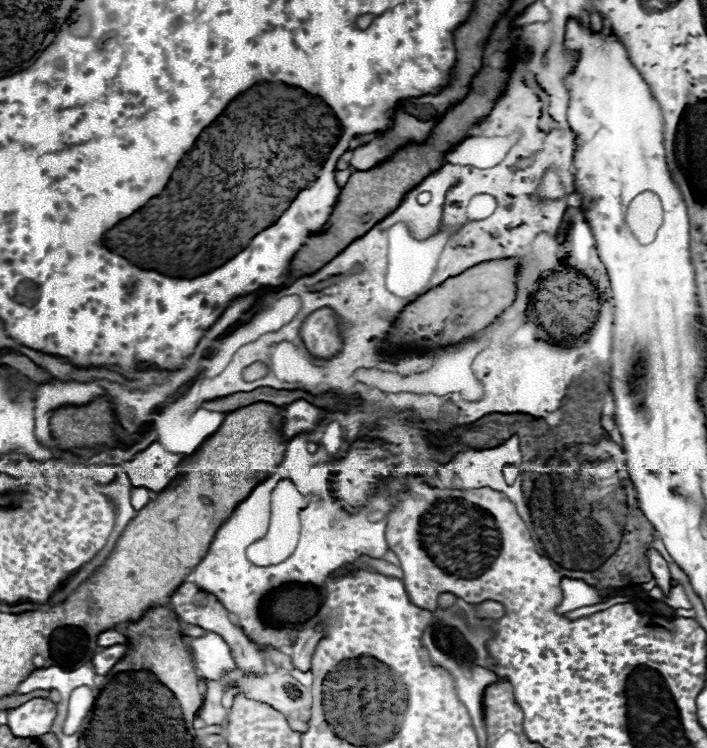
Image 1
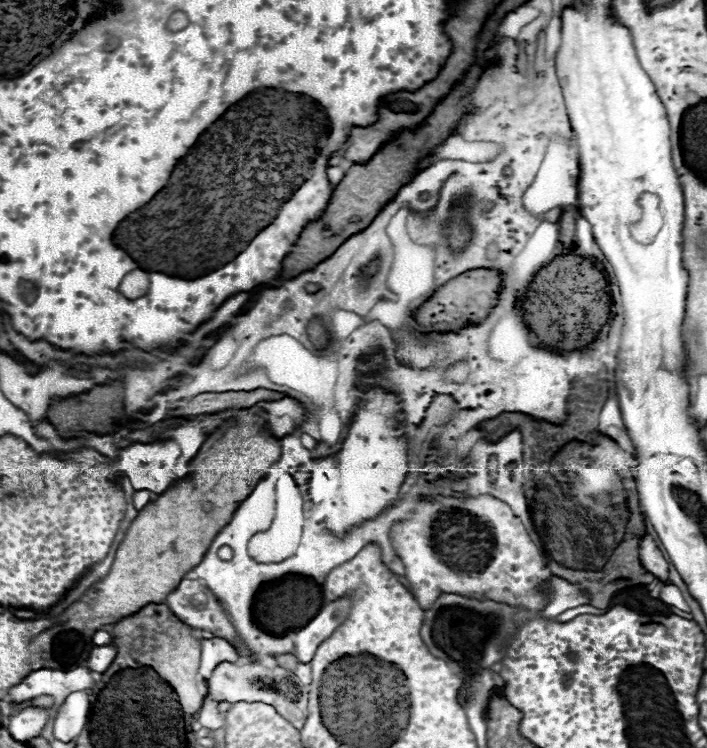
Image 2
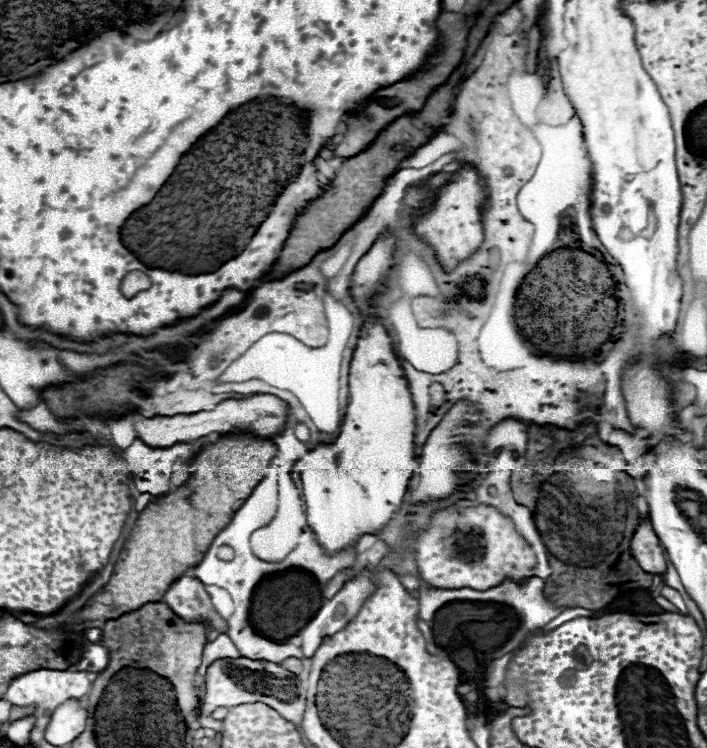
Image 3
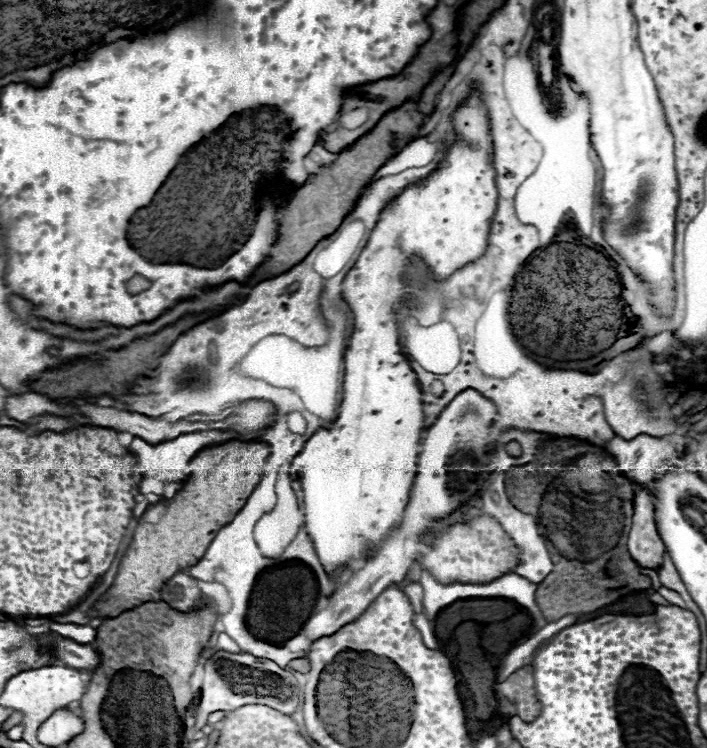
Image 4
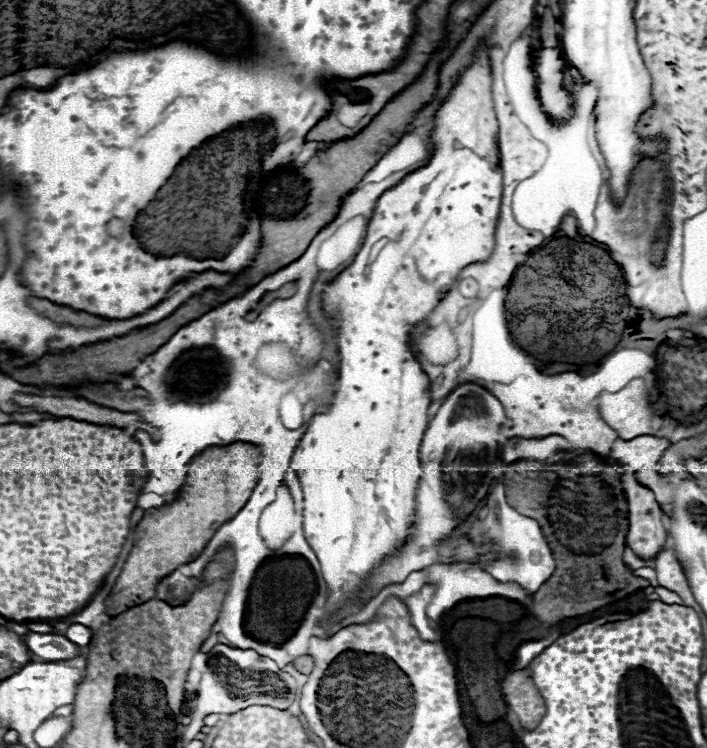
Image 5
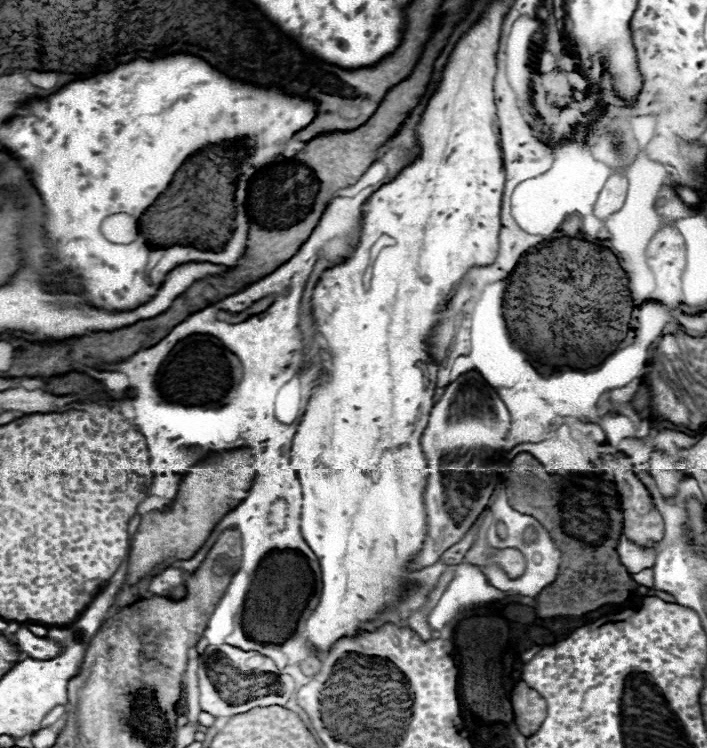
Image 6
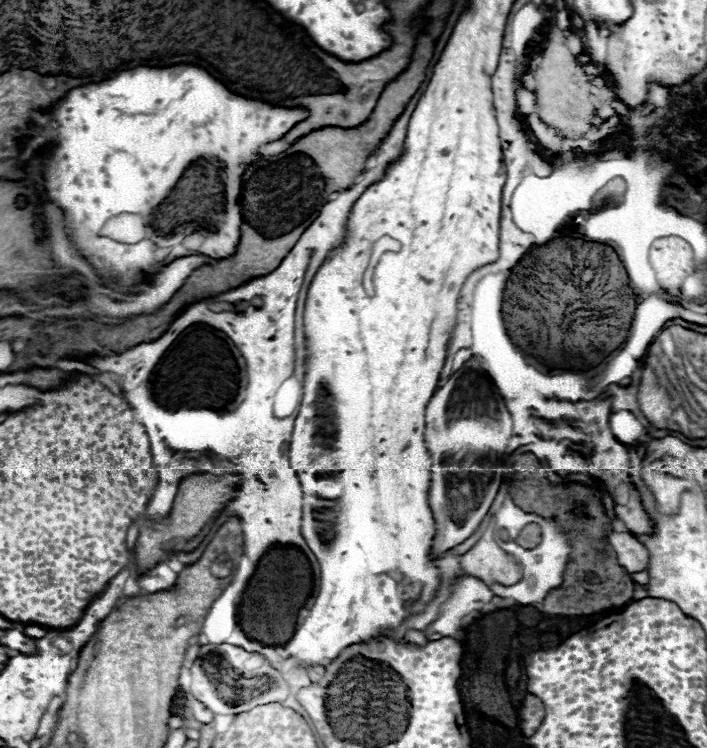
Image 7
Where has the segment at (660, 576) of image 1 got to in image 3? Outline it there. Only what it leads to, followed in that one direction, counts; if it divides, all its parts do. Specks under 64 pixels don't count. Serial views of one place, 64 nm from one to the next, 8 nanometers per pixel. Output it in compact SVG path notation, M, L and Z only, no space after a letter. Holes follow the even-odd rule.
M640 512L640 522L630 540L630 550L642 570L650 574L662 574L666 570L664 546L660 544L658 536L652 530L648 512Z

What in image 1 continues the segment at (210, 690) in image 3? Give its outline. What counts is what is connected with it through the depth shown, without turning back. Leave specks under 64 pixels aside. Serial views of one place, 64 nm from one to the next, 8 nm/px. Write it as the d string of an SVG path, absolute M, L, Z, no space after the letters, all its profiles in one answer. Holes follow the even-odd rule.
M238 668L220 676L220 682L222 684L236 684L238 688L238 694L244 694L248 698L256 698L260 702L268 702L270 706L274 706L276 710L280 710L290 726L298 732L304 732L308 728L308 720L310 720L310 706L312 706L312 696L308 692L306 686L302 686L296 678L290 676L290 672L284 672L284 670L278 670L274 674L262 674L262 676L244 676Z

